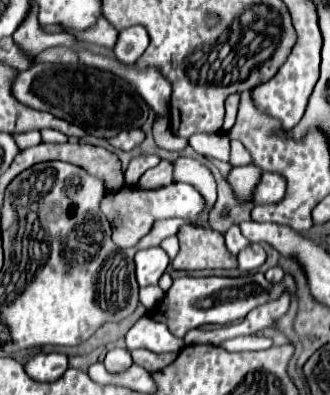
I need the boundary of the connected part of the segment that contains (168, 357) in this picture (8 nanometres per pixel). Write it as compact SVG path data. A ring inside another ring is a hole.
M138 349L138 351L132 351L132 359L136 365L148 369L150 373L156 373L156 371L162 371L166 365L170 365L174 361L172 353L152 353L148 349Z

